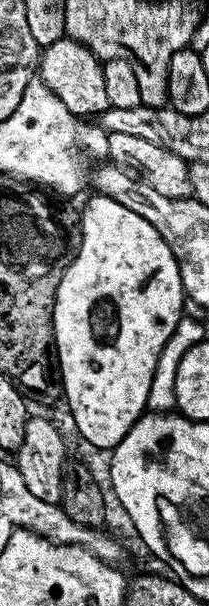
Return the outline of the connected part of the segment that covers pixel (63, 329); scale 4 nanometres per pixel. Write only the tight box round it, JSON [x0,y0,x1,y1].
[55,194,184,450]

